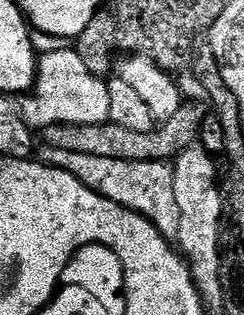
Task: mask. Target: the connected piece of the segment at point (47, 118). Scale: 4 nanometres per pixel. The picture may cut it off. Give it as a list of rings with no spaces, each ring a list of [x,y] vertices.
[[[61,45],[58,51],[42,54],[37,61],[37,76],[28,93],[19,99],[19,110],[23,121],[31,129],[44,129],[51,125],[91,125],[109,122],[107,113],[108,82],[92,75],[83,65],[83,57],[75,49]]]

